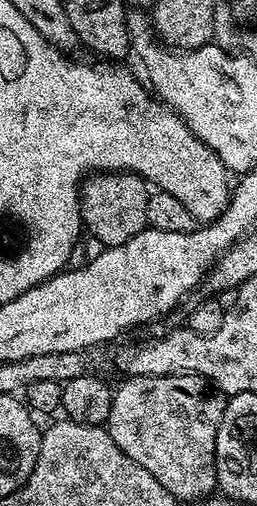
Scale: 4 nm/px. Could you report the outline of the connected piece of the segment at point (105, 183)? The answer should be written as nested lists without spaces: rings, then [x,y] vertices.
[[[96,171],[91,174],[80,186],[80,219],[85,230],[88,229],[101,242],[101,246],[113,249],[138,235],[143,229],[149,228],[146,215],[146,203],[150,186],[143,177],[137,173],[123,171]]]

